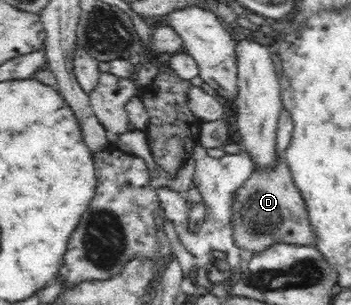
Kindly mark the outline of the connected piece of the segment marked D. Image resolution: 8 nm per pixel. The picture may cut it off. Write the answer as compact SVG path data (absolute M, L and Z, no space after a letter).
M282 161L265 171L255 170L233 194L233 242L240 249L254 253L277 243L314 246L317 236L311 227L308 211L300 191L294 184L289 167Z

